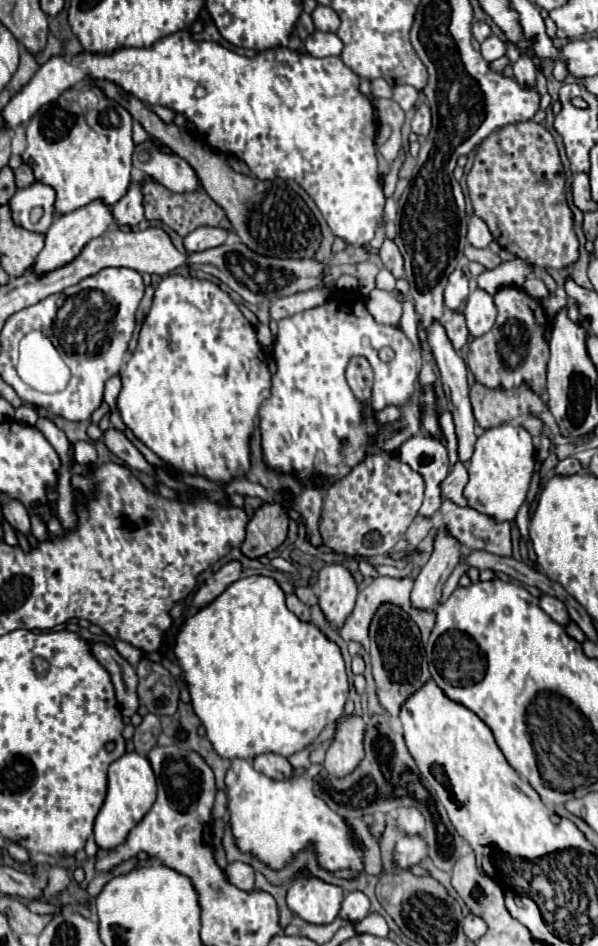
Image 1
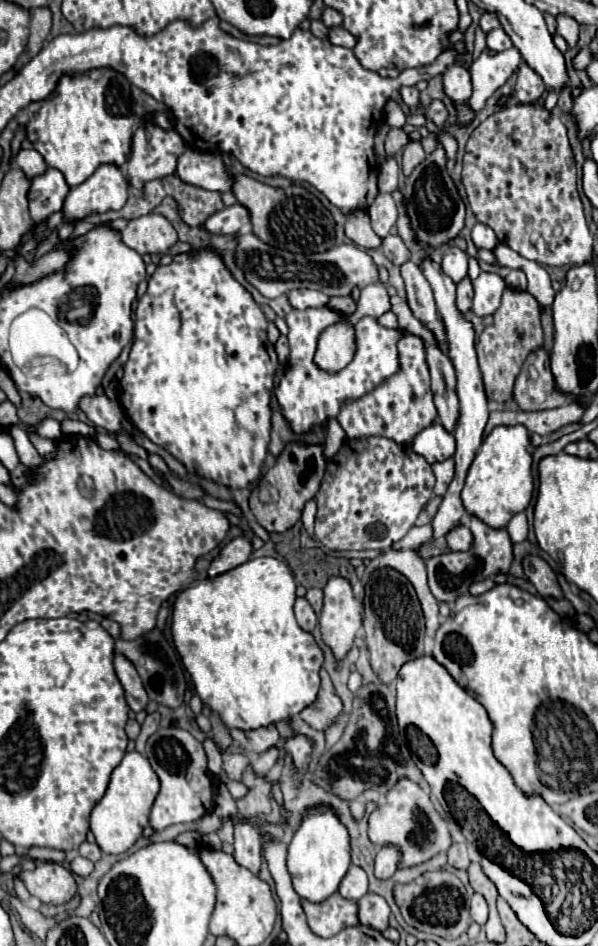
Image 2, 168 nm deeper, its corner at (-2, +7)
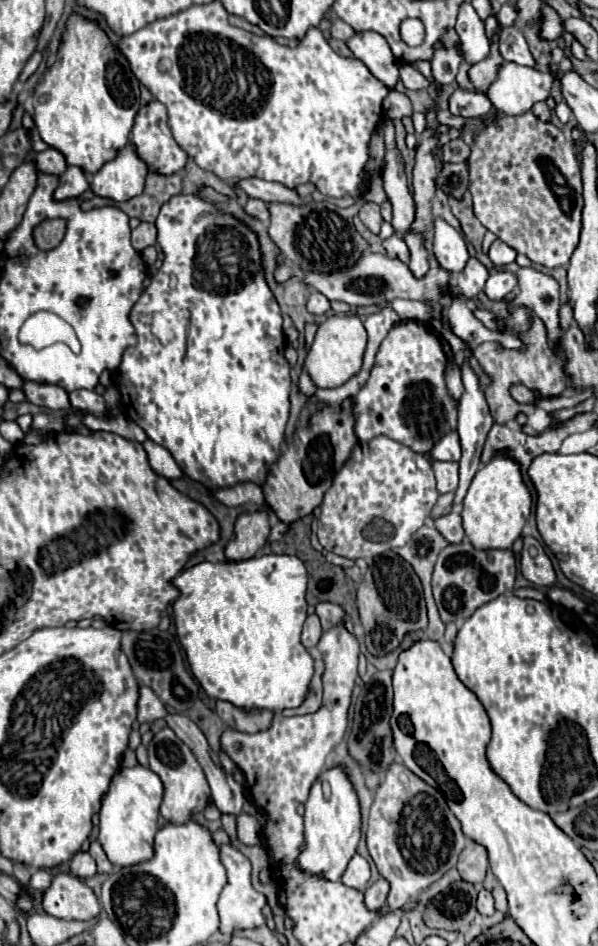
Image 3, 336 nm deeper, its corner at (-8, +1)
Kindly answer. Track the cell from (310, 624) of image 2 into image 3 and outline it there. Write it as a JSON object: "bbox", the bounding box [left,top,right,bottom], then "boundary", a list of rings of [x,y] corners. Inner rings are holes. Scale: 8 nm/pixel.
{"bbox":[302,614,322,648],"boundary":[[[310,614],[304,622],[304,630],[302,630],[302,644],[306,648],[312,648],[318,644],[322,636],[322,626],[320,626],[320,618],[316,614]]]}

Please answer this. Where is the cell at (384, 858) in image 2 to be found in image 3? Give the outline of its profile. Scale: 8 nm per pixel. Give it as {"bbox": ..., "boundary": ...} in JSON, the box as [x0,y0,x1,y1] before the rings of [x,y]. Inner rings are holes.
{"bbox":[366,878,390,910],"boundary":[[[380,878],[378,882],[370,884],[370,888],[366,890],[366,904],[372,910],[380,910],[386,904],[386,896],[388,896],[390,884],[386,878]]]}

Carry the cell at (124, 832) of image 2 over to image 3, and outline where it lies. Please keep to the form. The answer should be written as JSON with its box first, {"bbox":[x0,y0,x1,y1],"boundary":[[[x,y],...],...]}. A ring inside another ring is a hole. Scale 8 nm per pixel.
{"bbox":[98,766,162,866],"boundary":[[[134,766],[134,768],[120,768],[118,774],[112,778],[108,792],[102,798],[102,808],[100,808],[100,834],[98,842],[102,844],[108,860],[118,866],[132,866],[148,860],[152,856],[152,842],[158,832],[158,812],[162,804],[162,780],[158,778],[156,772],[152,772],[146,766]]]}

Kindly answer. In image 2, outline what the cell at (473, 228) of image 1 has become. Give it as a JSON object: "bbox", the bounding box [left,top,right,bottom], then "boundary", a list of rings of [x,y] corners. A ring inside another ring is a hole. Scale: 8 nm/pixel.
{"bbox":[472,224,500,250],"boundary":[[[476,224],[474,230],[472,230],[472,240],[476,244],[476,248],[486,248],[486,250],[494,250],[500,242],[494,234],[494,230],[490,230],[488,226],[484,224]]]}

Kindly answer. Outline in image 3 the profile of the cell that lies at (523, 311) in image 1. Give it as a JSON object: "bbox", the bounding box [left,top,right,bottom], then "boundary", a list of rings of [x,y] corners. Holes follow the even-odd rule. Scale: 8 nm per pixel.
{"bbox":[474,314,566,424],"boundary":[[[532,314],[530,328],[526,332],[520,332],[518,338],[524,342],[524,346],[526,346],[524,350],[508,350],[508,348],[496,344],[496,342],[492,342],[492,344],[484,342],[474,352],[474,358],[478,360],[480,368],[490,378],[490,384],[486,386],[484,392],[486,392],[486,400],[488,400],[492,418],[498,424],[508,424],[508,422],[516,420],[516,416],[520,412],[524,412],[526,416],[534,412],[534,406],[530,406],[530,404],[518,404],[512,398],[510,388],[514,384],[524,384],[528,388],[536,388],[542,396],[560,396],[566,390],[566,374],[562,370],[562,360],[552,352],[552,348],[548,344],[544,322],[538,316]]]}

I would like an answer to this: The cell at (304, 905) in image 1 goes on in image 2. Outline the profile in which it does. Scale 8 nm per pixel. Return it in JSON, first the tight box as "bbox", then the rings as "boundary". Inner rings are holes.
{"bbox":[286,804,350,902],"boundary":[[[314,804],[306,808],[302,822],[292,836],[286,858],[286,868],[292,876],[294,890],[310,902],[322,902],[338,890],[338,884],[348,872],[350,864],[350,836],[336,808],[326,804]]]}

